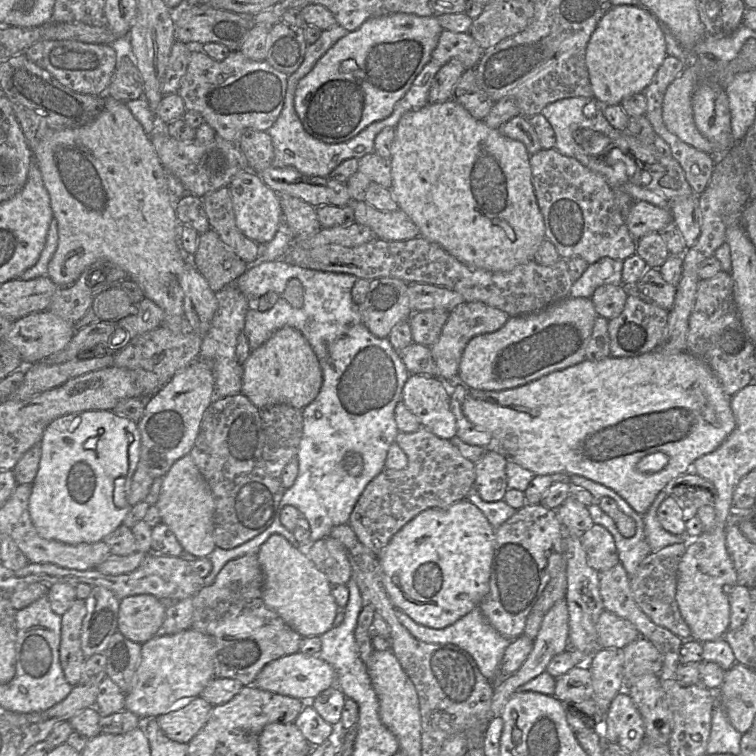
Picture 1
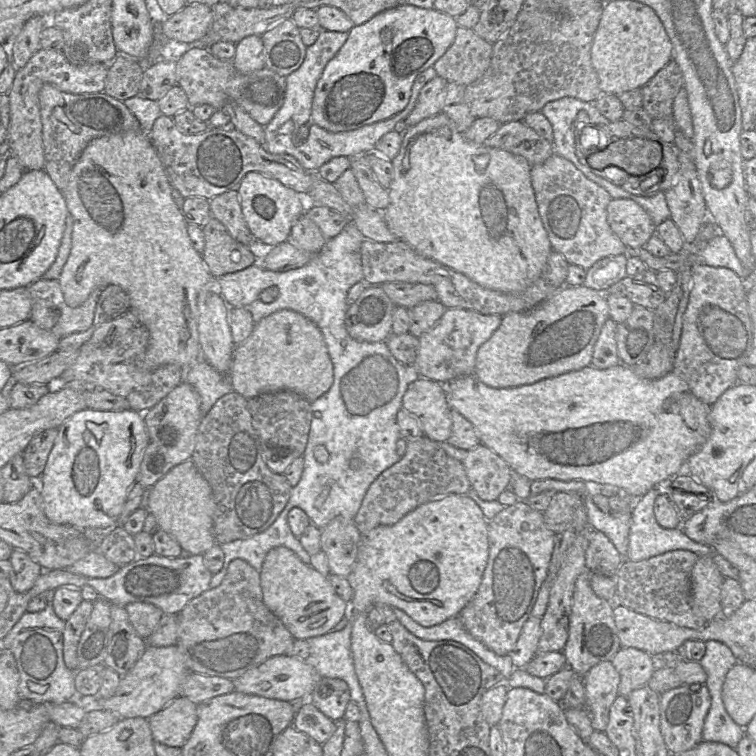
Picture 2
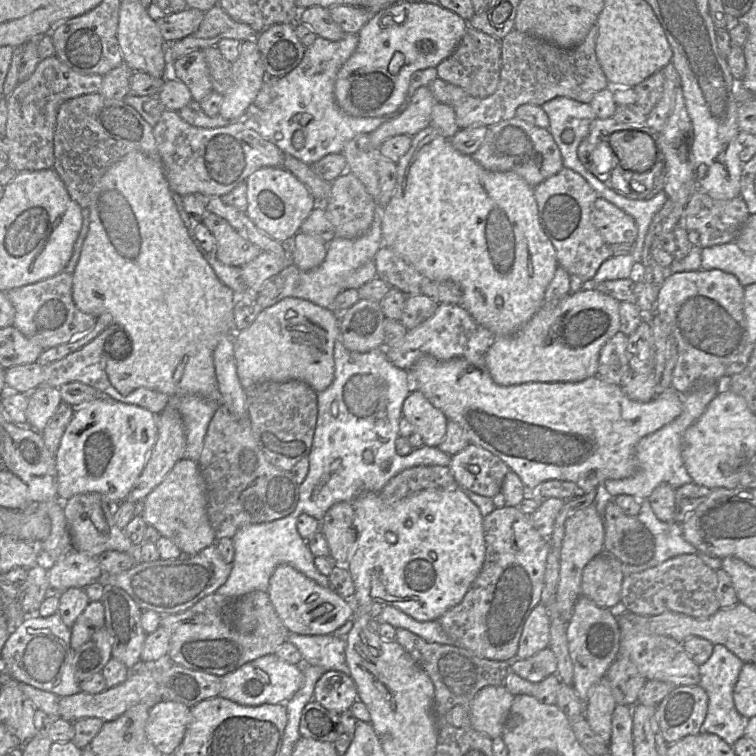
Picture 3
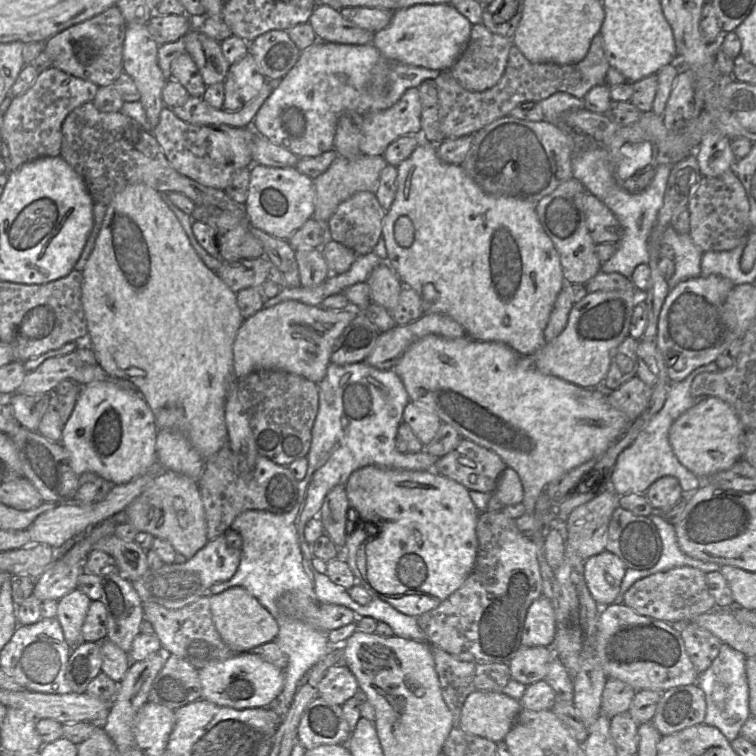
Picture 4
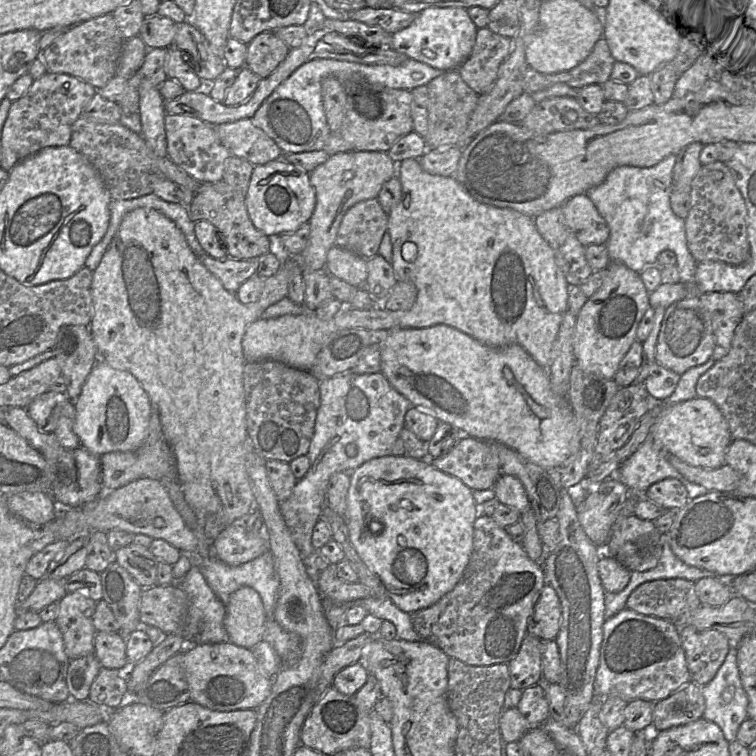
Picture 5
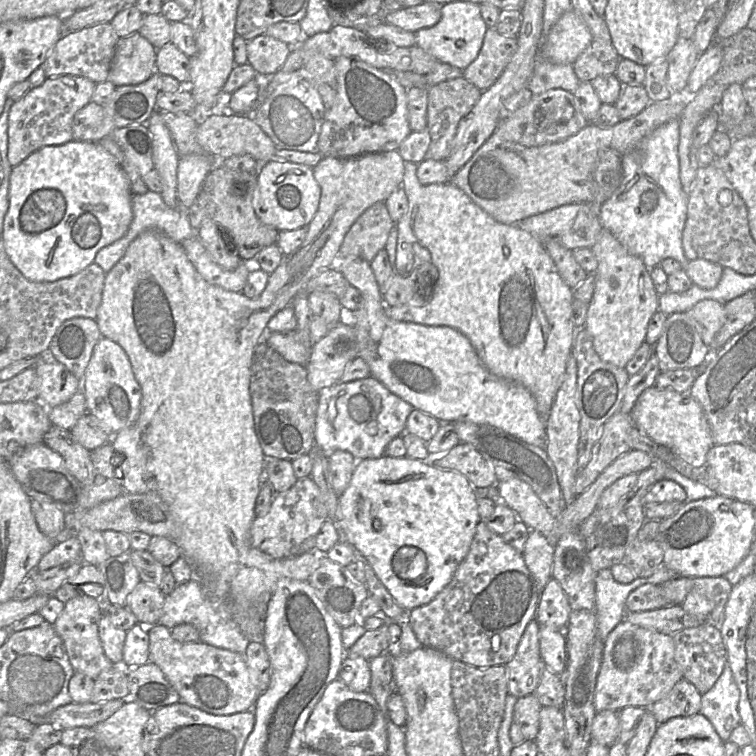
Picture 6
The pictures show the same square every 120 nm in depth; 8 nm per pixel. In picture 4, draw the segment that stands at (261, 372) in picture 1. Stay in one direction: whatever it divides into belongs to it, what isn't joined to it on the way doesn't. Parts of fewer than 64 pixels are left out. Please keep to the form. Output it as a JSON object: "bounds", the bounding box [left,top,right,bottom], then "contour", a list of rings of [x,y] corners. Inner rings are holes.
{"bounds":[234,300,357,383],"contour":[[[295,300],[280,302],[245,319],[234,344],[234,374],[240,379],[257,370],[281,370],[302,376],[314,383],[327,373],[333,346],[337,338],[356,317],[357,310],[329,310]]]}

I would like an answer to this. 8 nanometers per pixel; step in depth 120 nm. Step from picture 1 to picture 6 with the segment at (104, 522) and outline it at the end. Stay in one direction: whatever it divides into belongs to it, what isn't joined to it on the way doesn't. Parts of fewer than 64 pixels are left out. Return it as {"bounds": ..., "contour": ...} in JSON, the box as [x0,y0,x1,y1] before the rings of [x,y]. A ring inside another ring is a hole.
{"bounds":[82,336,142,434],"contour":[[[101,336],[95,345],[82,380],[82,391],[85,395],[88,413],[102,421],[113,434],[131,426],[139,417],[142,400],[141,387],[134,376],[126,352],[109,338]]]}

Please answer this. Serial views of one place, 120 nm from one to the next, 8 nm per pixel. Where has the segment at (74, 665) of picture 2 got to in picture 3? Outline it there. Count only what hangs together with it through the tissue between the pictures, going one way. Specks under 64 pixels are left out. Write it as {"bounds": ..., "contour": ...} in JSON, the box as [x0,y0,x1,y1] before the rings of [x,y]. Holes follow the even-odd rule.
{"bounds":[70,601,105,651],"contour":[[[90,601],[70,628],[70,645],[75,651],[100,628],[105,627],[105,613],[102,602]]]}

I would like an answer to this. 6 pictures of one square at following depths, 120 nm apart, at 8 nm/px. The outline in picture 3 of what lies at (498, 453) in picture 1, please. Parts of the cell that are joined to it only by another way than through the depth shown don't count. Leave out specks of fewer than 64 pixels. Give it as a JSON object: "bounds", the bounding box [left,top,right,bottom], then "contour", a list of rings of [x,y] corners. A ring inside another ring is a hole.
{"bounds":[448,443,510,498],"contour":[[[469,443],[460,452],[451,456],[448,467],[460,488],[491,498],[501,491],[505,475],[510,470],[508,465],[498,456],[472,443]]]}

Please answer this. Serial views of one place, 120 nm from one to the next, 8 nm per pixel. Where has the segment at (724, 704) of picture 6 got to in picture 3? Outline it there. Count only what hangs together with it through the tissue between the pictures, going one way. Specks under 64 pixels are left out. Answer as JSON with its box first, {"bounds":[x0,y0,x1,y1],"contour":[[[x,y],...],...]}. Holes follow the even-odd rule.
{"bounds":[698,644,748,746],"contour":[[[715,644],[709,659],[699,666],[700,681],[698,686],[703,688],[708,696],[707,714],[702,723],[701,732],[715,734],[730,746],[744,736],[748,721],[747,718],[739,714],[733,700],[733,690],[743,664],[744,662],[724,645]]]}

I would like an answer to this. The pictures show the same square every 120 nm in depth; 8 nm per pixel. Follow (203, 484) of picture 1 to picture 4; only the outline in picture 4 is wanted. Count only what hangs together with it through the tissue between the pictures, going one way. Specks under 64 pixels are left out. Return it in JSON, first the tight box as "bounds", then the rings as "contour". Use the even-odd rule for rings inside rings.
{"bounds":[124,470,209,558],"contour":[[[161,470],[154,475],[145,490],[129,503],[124,511],[127,523],[139,532],[167,540],[176,552],[192,558],[209,541],[205,510],[198,480],[171,470]]]}

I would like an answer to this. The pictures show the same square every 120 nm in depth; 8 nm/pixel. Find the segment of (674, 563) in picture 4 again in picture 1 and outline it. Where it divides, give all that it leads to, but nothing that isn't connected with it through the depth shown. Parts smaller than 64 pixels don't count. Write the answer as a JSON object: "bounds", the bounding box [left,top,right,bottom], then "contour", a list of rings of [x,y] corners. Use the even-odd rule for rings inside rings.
{"bounds":[643,489,689,552],"contour":[[[667,489],[658,493],[650,508],[643,515],[646,540],[651,548],[651,552],[658,551],[668,545],[689,542],[686,533],[674,535],[666,531],[658,521],[657,510],[662,501],[669,496]]]}

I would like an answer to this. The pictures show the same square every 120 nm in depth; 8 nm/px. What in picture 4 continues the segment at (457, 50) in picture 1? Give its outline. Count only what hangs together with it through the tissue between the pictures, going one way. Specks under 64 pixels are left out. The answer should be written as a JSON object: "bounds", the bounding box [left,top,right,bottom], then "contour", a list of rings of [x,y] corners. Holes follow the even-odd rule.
{"bounds":[449,24,512,92],"contour":[[[483,24],[473,25],[465,51],[450,68],[449,72],[468,91],[483,92],[488,90],[496,85],[502,77],[512,45],[512,39],[492,33]]]}

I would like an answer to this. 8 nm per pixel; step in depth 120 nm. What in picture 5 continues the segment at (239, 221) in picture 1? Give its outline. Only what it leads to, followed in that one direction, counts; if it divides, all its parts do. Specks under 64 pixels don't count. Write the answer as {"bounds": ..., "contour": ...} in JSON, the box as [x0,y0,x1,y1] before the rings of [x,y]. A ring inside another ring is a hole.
{"bounds":[245,158,316,240],"contour":[[[282,158],[254,166],[245,204],[255,228],[272,240],[277,240],[281,234],[295,232],[309,223],[316,206],[316,192],[310,182],[310,173]]]}

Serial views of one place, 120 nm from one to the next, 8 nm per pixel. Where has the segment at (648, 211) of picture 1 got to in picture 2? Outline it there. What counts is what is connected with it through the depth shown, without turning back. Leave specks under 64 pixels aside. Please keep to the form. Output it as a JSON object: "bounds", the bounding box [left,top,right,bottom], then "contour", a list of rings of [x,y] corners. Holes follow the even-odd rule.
{"bounds":[607,199,656,248],"contour":[[[612,199],[607,206],[607,221],[627,248],[644,248],[649,238],[656,234],[656,226],[651,217],[632,199]]]}

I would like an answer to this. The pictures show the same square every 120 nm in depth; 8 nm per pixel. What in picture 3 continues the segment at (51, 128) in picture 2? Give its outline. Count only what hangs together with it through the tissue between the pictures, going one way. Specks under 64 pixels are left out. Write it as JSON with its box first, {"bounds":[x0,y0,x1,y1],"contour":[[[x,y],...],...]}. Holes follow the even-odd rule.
{"bounds":[52,92,158,208],"contour":[[[97,92],[69,99],[59,107],[52,168],[82,208],[89,206],[90,193],[108,168],[134,150],[158,157],[152,126],[123,100],[108,99]]]}

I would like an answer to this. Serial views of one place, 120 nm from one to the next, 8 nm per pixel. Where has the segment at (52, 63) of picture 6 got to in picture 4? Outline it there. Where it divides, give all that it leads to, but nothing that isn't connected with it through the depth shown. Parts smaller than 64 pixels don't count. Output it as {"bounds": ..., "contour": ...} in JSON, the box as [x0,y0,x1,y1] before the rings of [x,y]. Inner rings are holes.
{"bounds":[44,5,127,86],"contour":[[[114,5],[83,22],[55,34],[45,42],[44,51],[52,66],[75,77],[101,86],[113,83],[123,72],[123,48],[127,22]]]}

